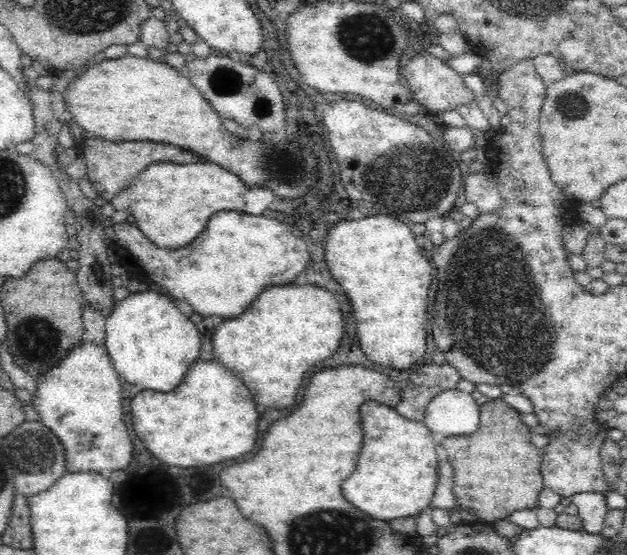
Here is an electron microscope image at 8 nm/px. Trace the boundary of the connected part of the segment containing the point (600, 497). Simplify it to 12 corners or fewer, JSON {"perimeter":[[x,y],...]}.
{"perimeter":[[579,492],[571,496],[584,523],[582,532],[604,528],[610,511],[605,492]]}

